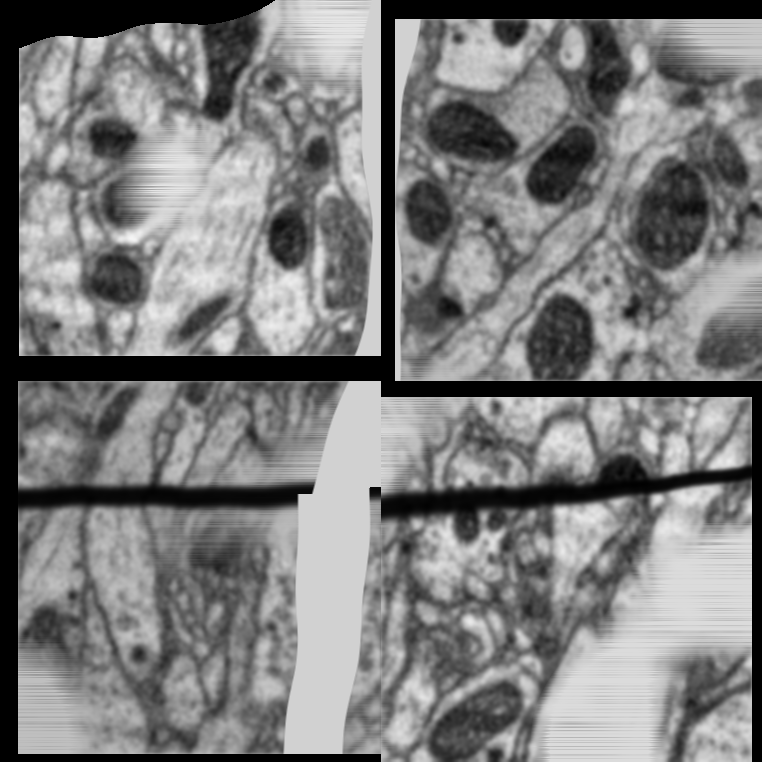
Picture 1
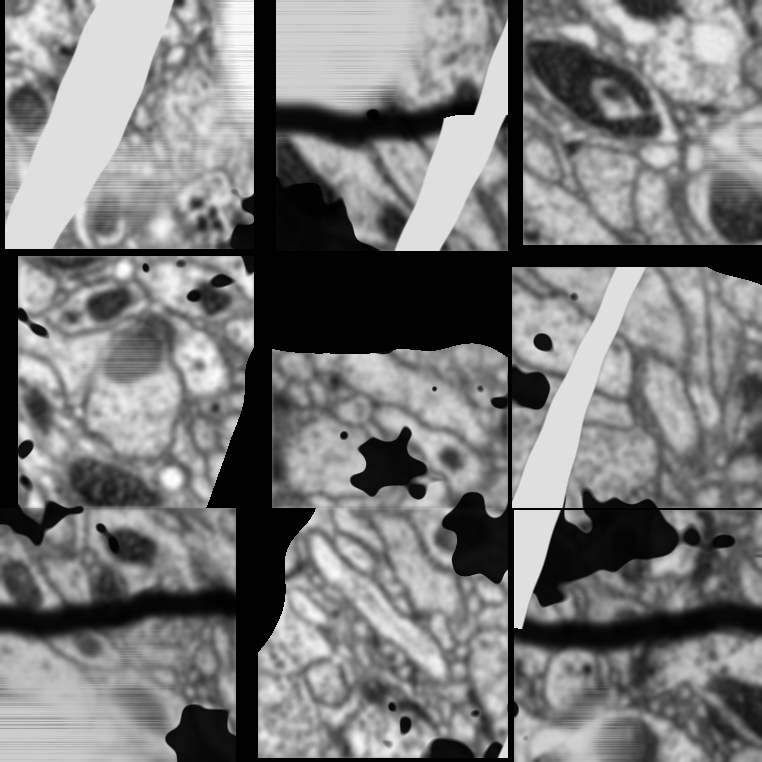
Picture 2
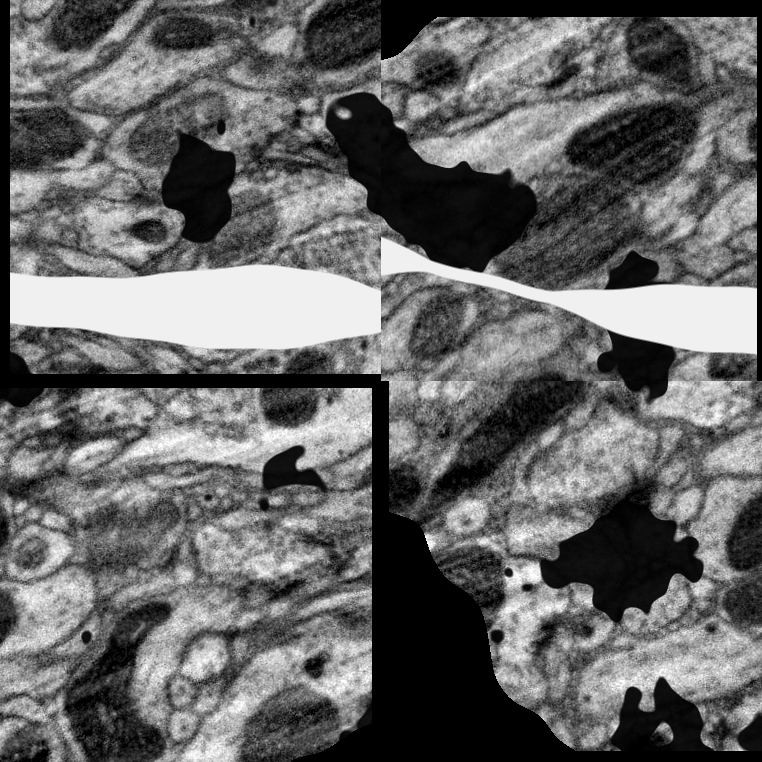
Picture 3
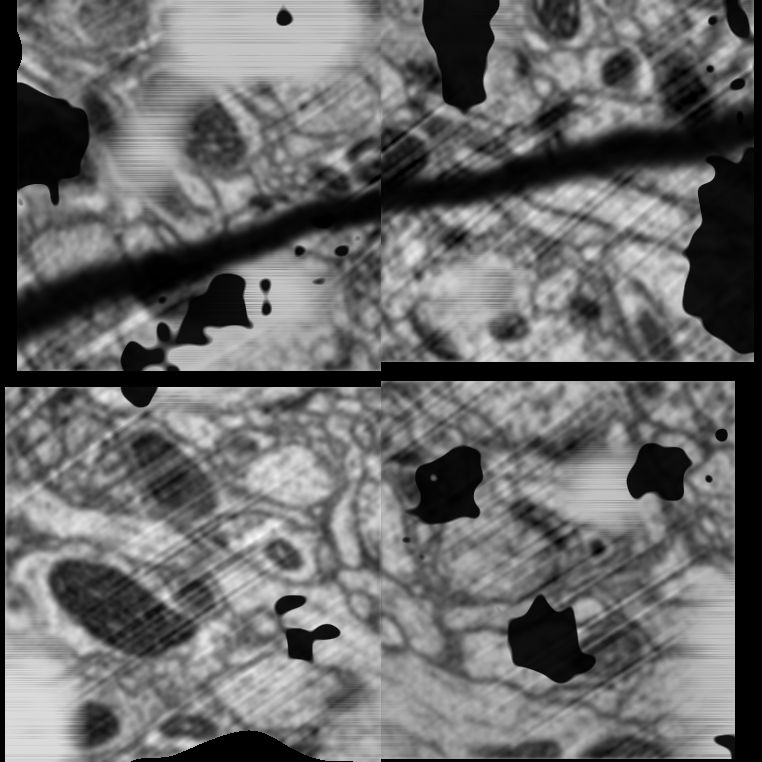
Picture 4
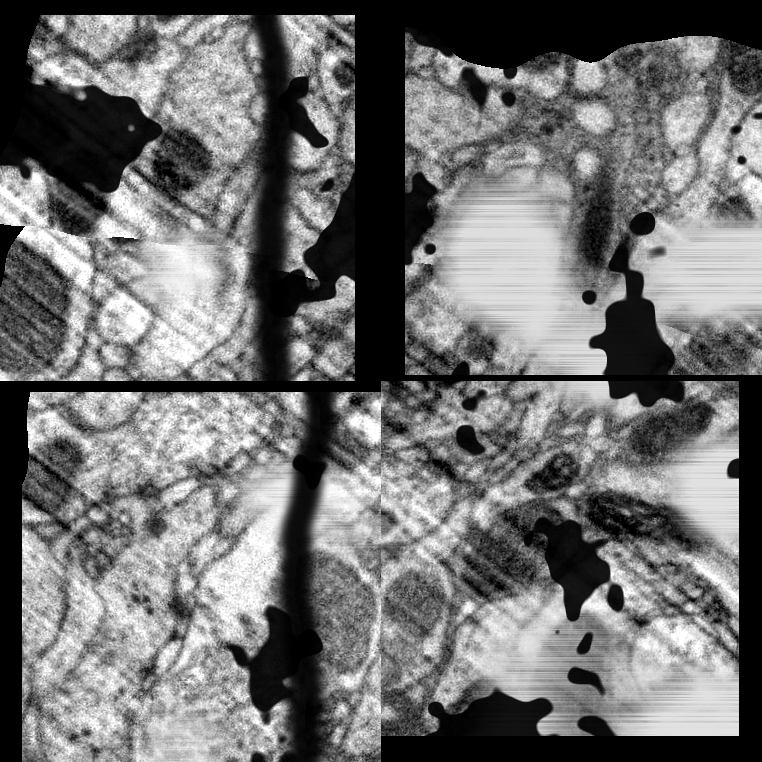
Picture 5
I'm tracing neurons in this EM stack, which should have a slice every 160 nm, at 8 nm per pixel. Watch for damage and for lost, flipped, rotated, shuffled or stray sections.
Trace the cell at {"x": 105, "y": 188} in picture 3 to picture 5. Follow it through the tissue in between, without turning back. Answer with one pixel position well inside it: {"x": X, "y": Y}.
{"x": 435, "y": 547}

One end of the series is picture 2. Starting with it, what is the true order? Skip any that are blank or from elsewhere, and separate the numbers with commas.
2, 4, 1, 3, 5

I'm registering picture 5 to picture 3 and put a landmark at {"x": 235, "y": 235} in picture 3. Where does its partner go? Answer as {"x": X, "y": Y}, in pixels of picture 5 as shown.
{"x": 321, "y": 605}

